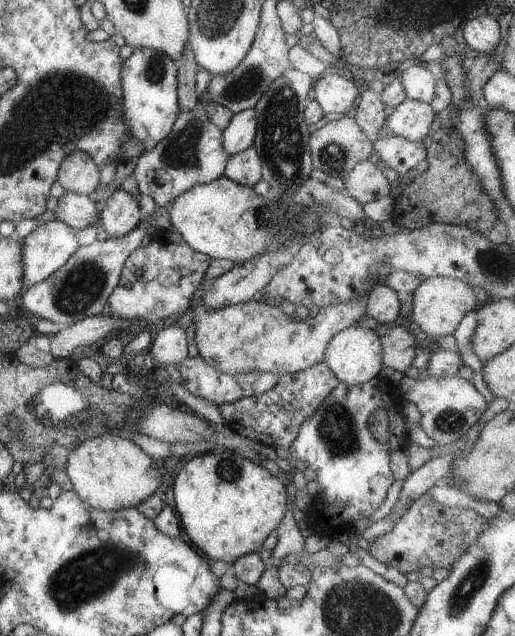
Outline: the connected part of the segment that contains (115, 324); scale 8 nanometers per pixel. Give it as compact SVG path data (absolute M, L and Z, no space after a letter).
M112 313L88 316L51 335L50 353L55 358L70 357L74 349L82 349L86 345L94 347L96 341L108 333L118 335L122 330L134 328L137 329L136 321Z

